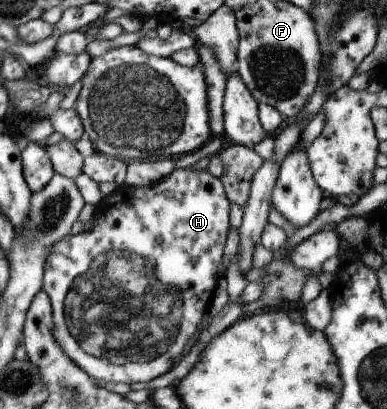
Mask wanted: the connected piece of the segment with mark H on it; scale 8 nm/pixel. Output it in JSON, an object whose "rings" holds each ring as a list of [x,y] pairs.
{"rings":[[[190,167],[173,170],[172,174],[152,186],[125,188],[125,194],[119,194],[117,190],[96,205],[94,216],[96,220],[92,230],[69,235],[53,247],[44,272],[43,292],[48,294],[53,309],[51,334],[65,356],[68,356],[92,379],[101,380],[103,383],[146,384],[174,368],[175,359],[182,356],[185,345],[198,332],[203,316],[210,311],[216,284],[220,278],[218,266],[222,263],[224,244],[230,229],[230,202],[219,178],[208,174],[208,170],[192,170]]]}

